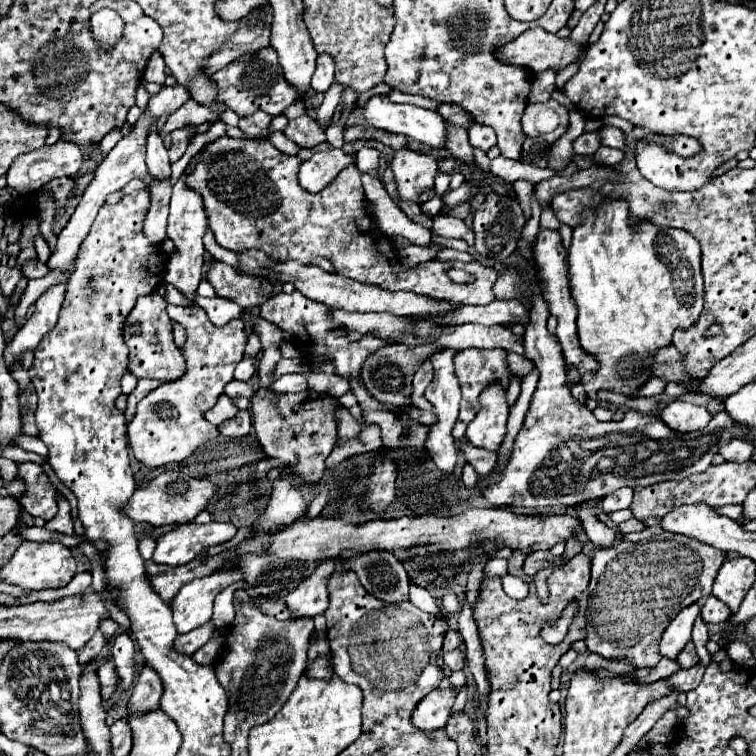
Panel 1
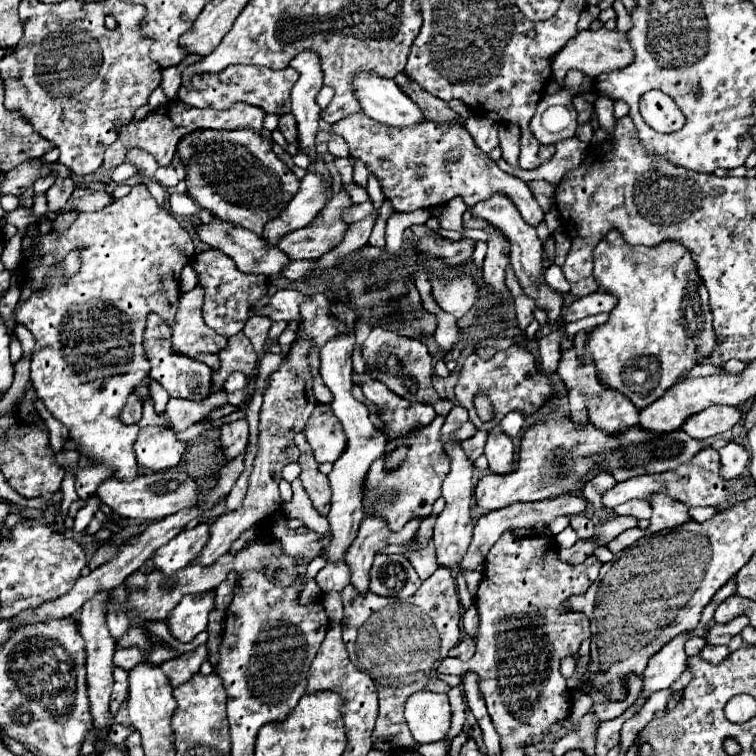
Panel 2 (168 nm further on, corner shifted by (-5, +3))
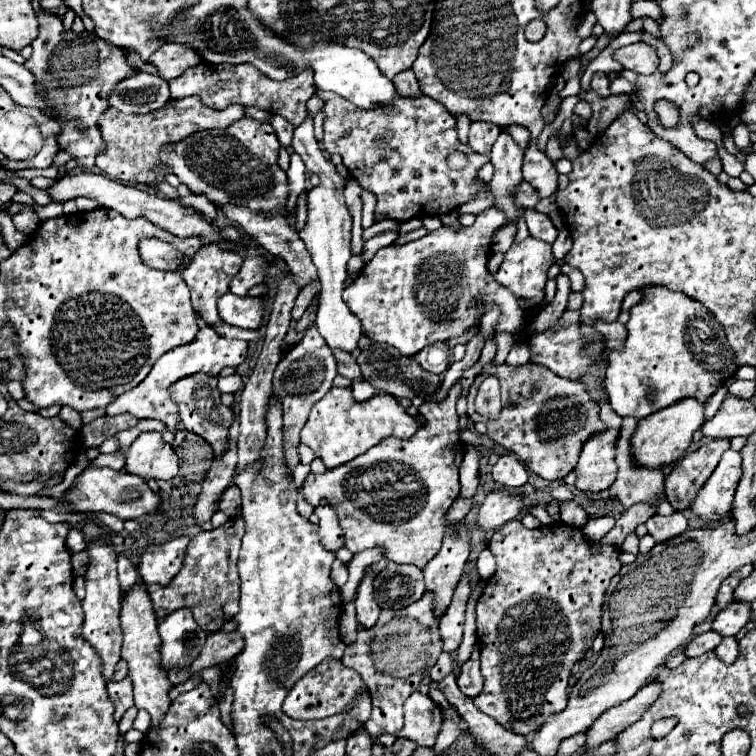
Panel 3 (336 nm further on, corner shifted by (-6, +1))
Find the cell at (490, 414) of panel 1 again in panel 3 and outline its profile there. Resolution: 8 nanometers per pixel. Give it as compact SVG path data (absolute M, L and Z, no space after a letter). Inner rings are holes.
M502 454L492 468L492 478L502 488L520 488L528 482L528 470L514 454Z

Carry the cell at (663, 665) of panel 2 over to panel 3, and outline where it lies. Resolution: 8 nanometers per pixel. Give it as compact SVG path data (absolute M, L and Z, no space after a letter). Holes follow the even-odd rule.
M650 682L644 688L640 688L640 692L632 700L604 712L604 716L600 716L600 720L596 720L596 724L592 724L592 728L588 730L586 748L582 754L596 750L596 746L600 746L602 742L612 740L612 736L616 736L620 728L628 728L632 720L638 720L642 716L640 712L644 712L644 708L652 706L652 700L656 700L658 694L660 694L660 684Z

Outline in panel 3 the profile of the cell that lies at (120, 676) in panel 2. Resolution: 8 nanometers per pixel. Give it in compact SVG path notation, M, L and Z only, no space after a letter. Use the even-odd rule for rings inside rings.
M124 678L122 682L110 682L108 684L108 694L116 706L116 720L122 718L122 714L134 706L134 698L132 698L132 680Z

